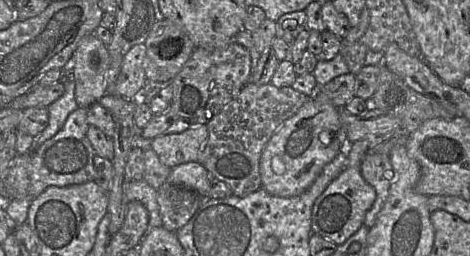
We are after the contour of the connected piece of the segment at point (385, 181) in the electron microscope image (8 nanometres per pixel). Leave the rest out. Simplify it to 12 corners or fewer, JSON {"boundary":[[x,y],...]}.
{"boundary":[[370,148],[361,174],[376,191],[364,219],[371,229],[394,181],[390,156]]}

